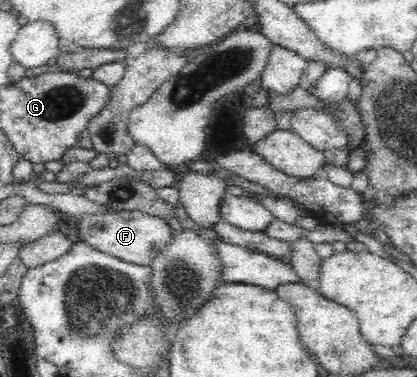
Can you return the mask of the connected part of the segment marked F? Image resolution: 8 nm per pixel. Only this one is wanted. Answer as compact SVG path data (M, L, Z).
M138 210L122 211L114 215L88 215L78 223L80 242L86 242L97 251L136 265L150 265L156 252L170 245L169 224L153 214L140 213Z

